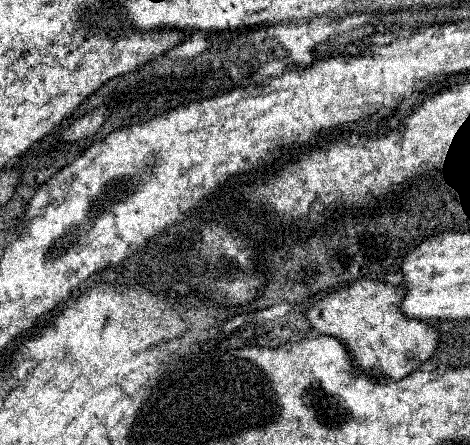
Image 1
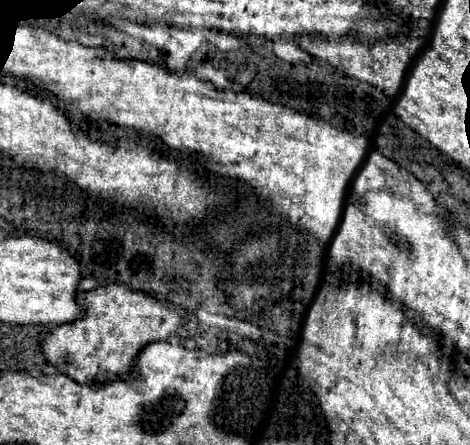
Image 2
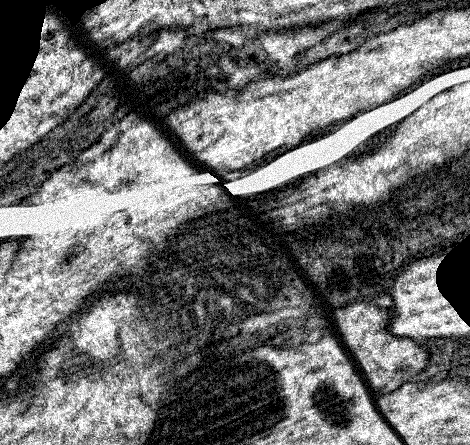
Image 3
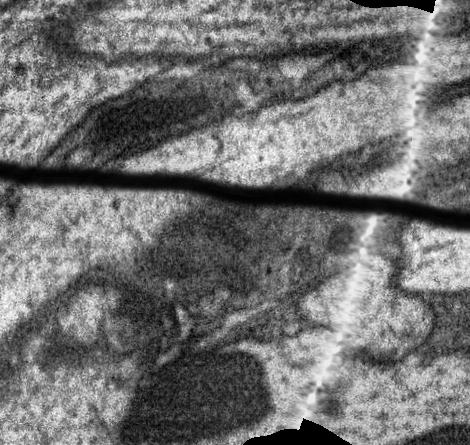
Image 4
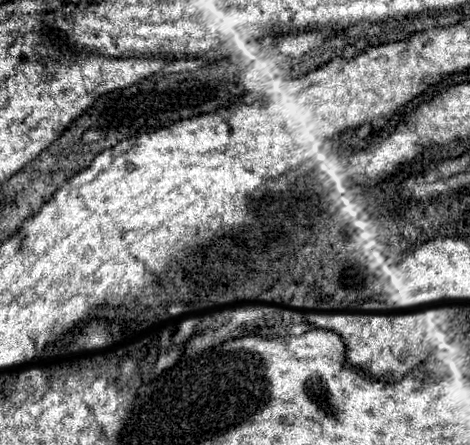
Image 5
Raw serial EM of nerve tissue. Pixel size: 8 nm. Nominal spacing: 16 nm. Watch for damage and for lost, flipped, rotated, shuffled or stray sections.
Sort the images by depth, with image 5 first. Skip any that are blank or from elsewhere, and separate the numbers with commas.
5, 4, 3, 2, 1

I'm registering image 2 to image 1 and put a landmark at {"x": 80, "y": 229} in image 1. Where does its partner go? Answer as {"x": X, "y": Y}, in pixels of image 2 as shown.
{"x": 379, "y": 224}

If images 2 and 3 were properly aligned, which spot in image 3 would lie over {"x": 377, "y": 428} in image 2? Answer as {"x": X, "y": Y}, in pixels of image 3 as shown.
{"x": 101, "y": 442}

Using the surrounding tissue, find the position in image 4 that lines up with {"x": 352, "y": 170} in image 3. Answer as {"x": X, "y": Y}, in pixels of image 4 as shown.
{"x": 356, "y": 182}

